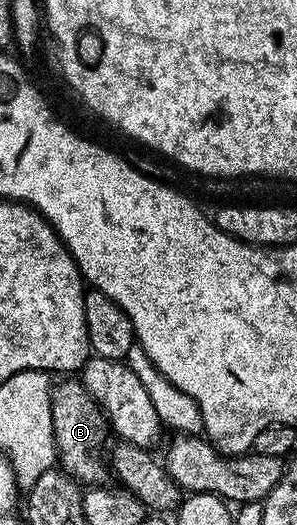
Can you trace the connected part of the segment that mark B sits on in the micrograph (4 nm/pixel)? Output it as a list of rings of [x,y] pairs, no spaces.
[[[62,379],[50,390],[52,405],[52,427],[54,428],[54,442],[58,448],[57,464],[62,472],[86,487],[98,487],[108,477],[108,461],[104,456],[108,422],[105,413],[94,400],[94,396],[84,388],[81,380]]]

